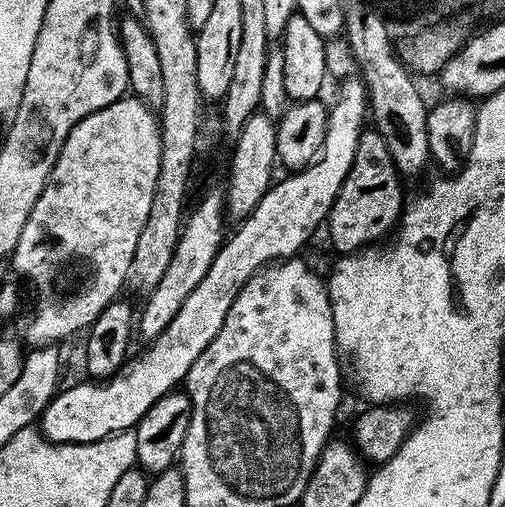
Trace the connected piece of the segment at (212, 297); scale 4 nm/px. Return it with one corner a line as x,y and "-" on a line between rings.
356,76
346,79
340,86
340,99
334,104
331,103
328,112
326,140
324,145
320,147
320,153
312,161
312,165
307,166
305,170
289,173
284,176
288,178
282,179
281,182
279,179
268,189
266,196
262,196
262,200
258,200
258,208
254,208
254,212
250,212
250,216
235,227
236,231
233,234
231,231
225,237
224,244
214,256
206,276
202,276
202,284
198,284
198,288
194,288
194,292
190,292
190,296
186,296
186,304
182,304
182,308
178,308
178,316
174,316
174,320
170,320
166,332
162,332
162,336
158,336
151,344
143,347
144,354
138,355
137,358
136,355
129,357
128,361
120,367
120,371
107,380
83,380
84,382
70,387
69,390
61,389
55,398
51,398
48,407
38,419
39,429
44,437
52,442
97,442
112,434
131,431
136,423
142,420
142,416
146,416
148,409
157,400
173,393
179,387
176,385
179,382
181,385
187,379
194,360
198,360
198,356
202,356
202,352
210,344
210,340
214,340
214,336
218,336
218,332
226,320
226,312
230,312
230,304
234,304
238,292
242,292
242,288
250,280
250,276
254,276
263,266
299,255
300,249
311,240
312,233
319,226
321,229
325,225
334,200
350,172
350,164
354,164
358,140
366,129
366,111
368,109
368,95
364,89
363,81

